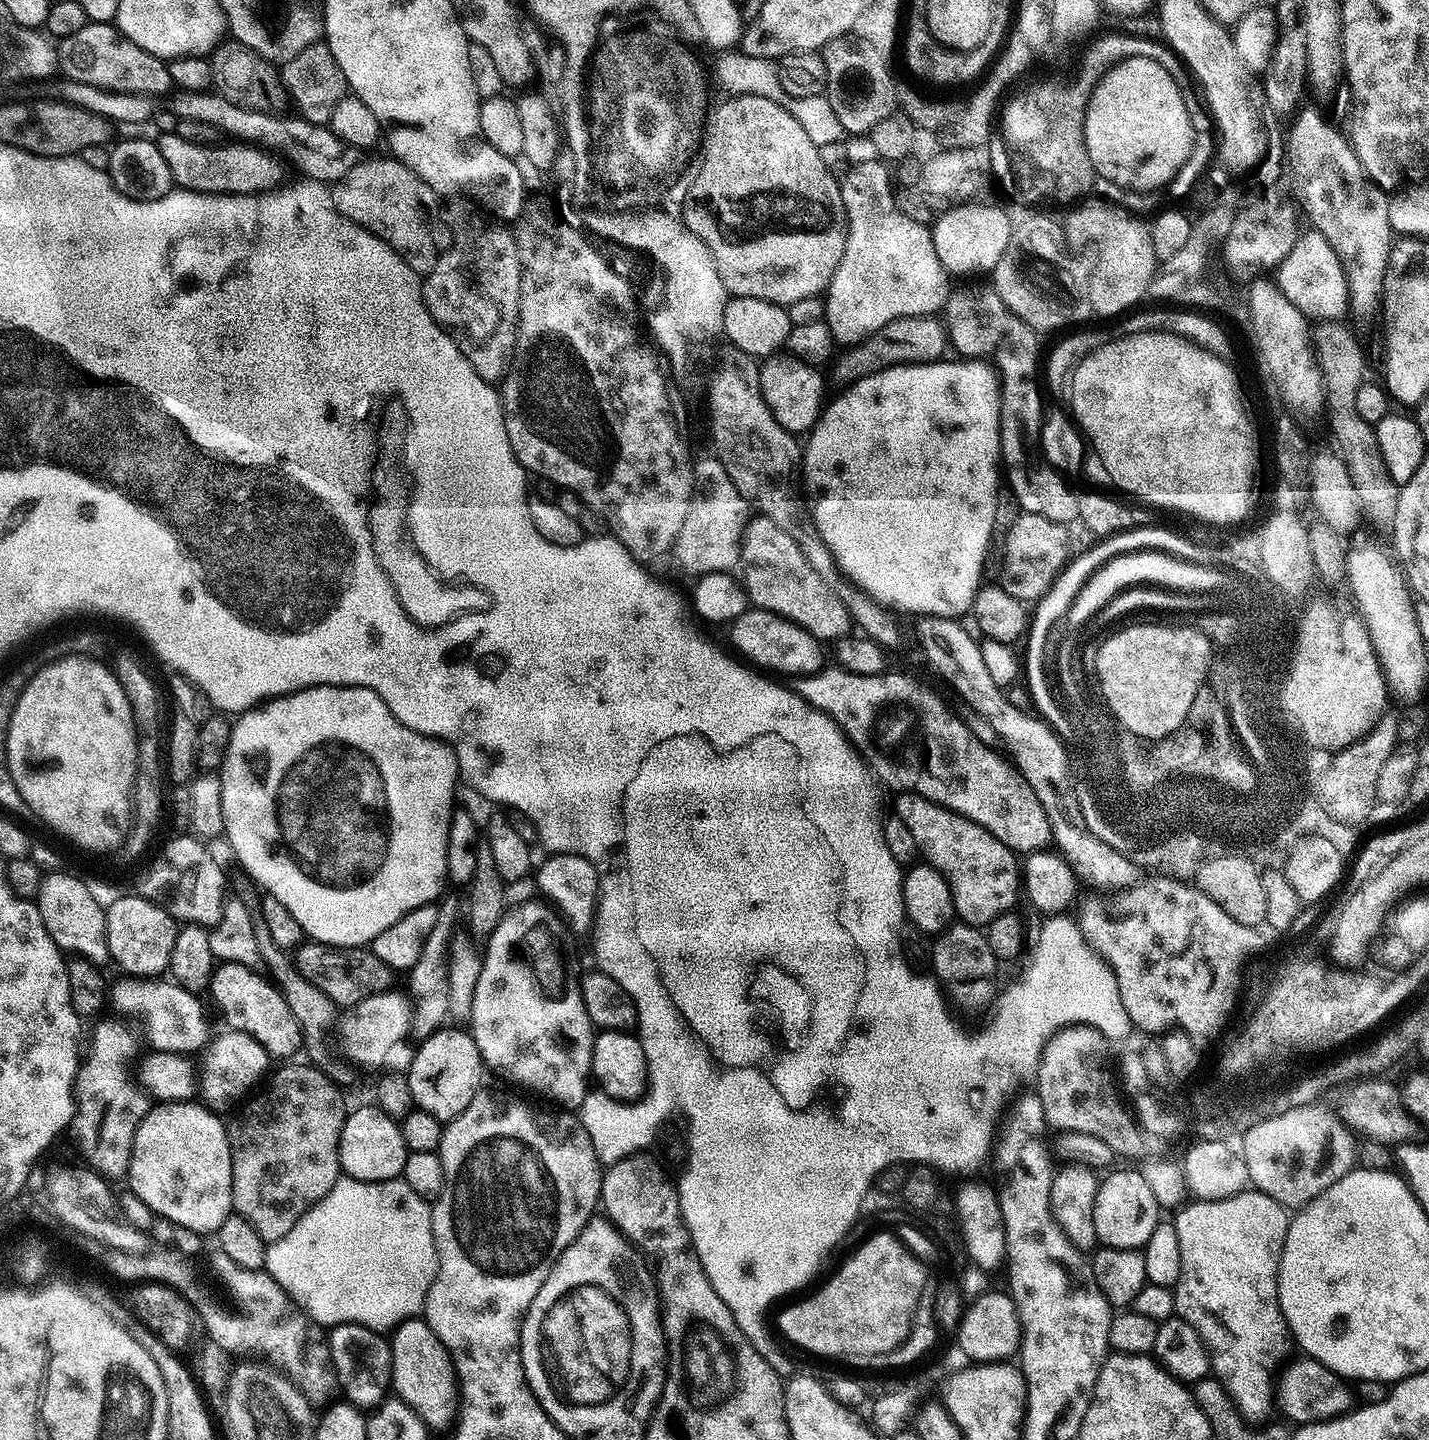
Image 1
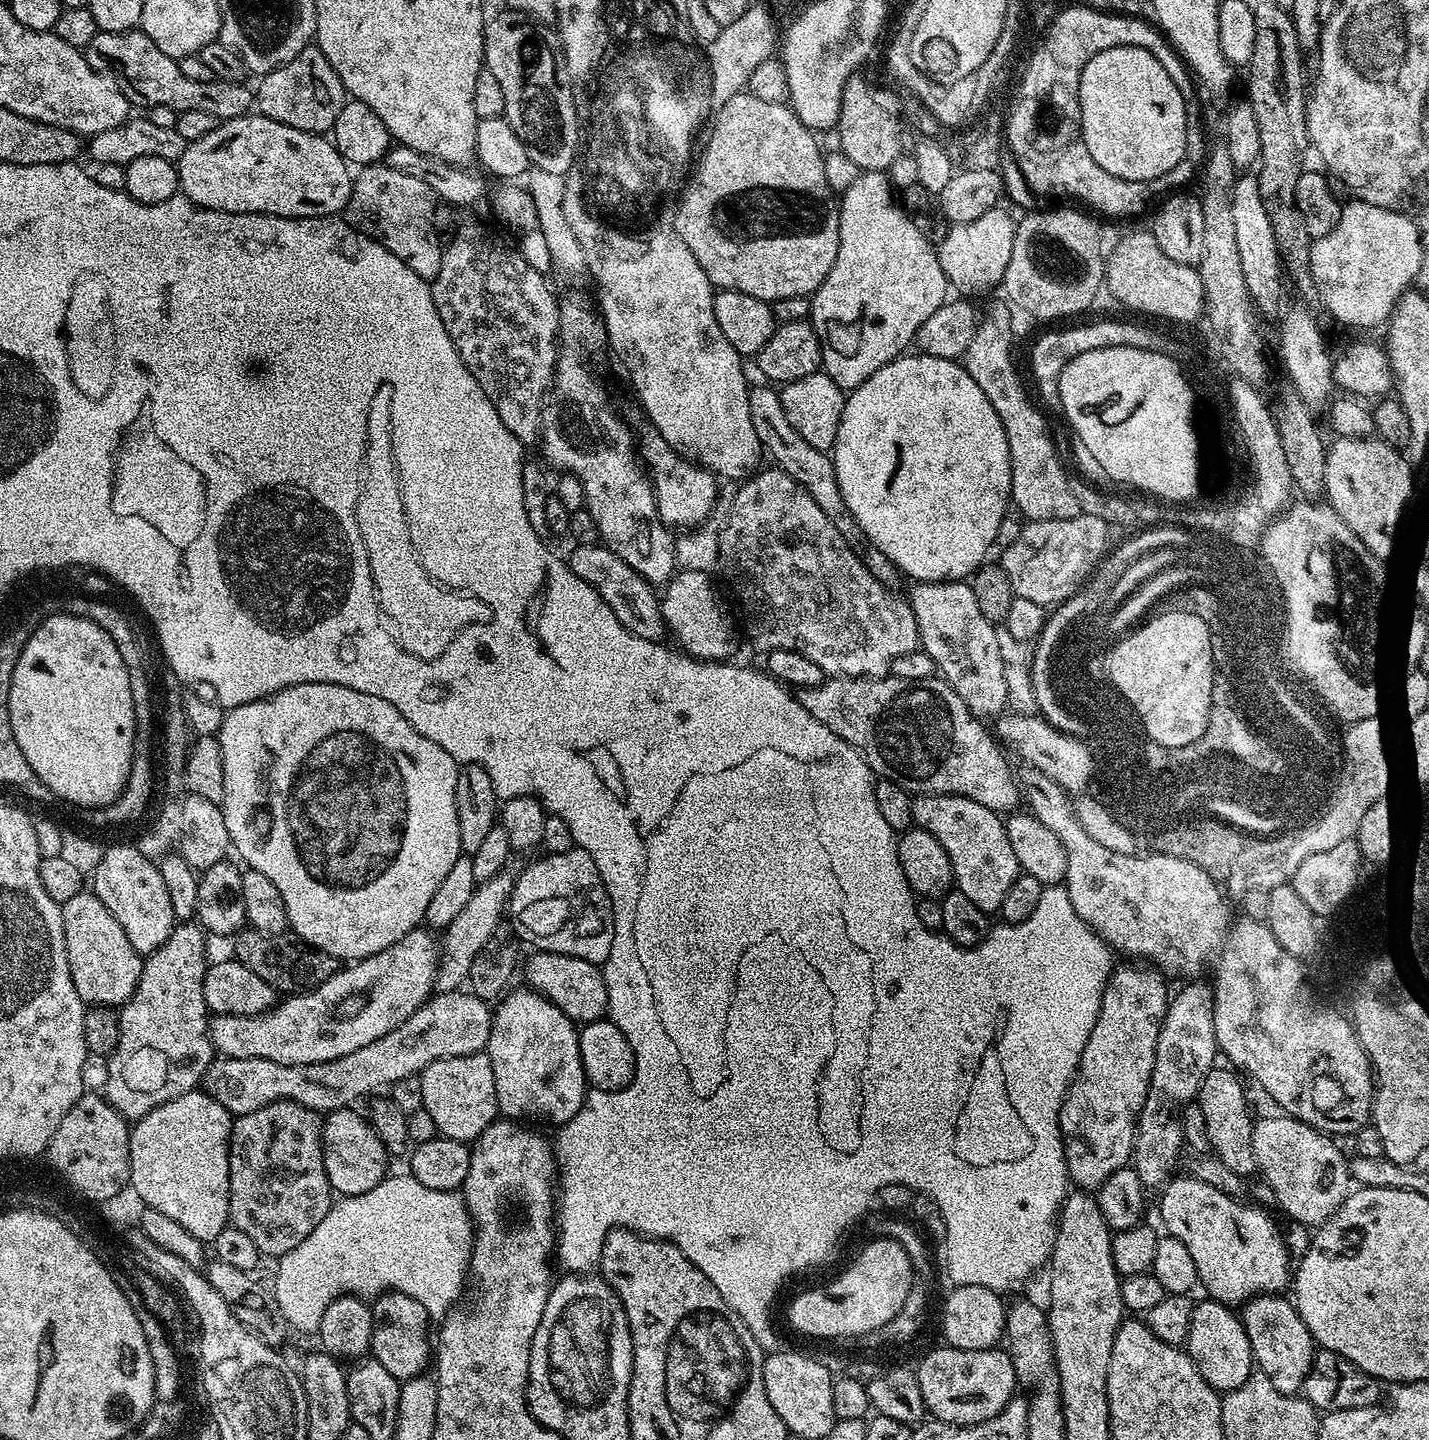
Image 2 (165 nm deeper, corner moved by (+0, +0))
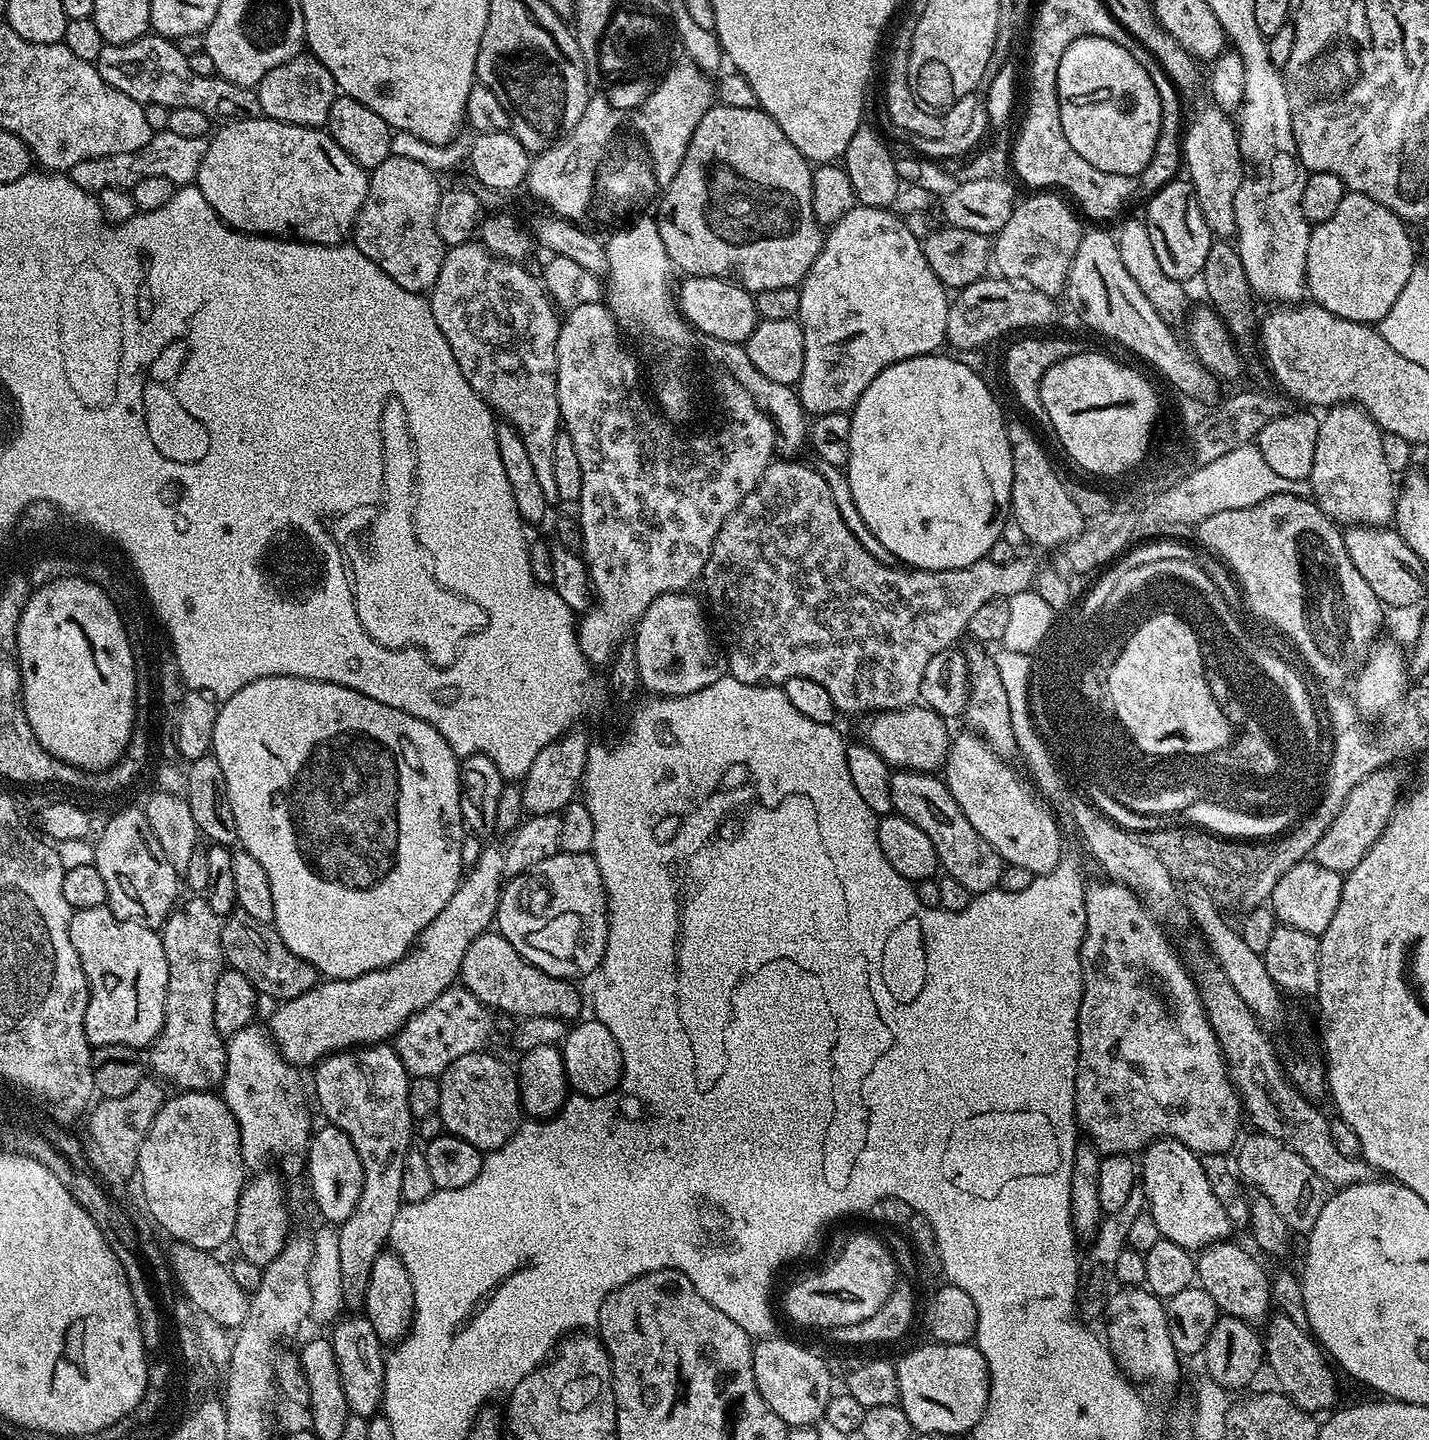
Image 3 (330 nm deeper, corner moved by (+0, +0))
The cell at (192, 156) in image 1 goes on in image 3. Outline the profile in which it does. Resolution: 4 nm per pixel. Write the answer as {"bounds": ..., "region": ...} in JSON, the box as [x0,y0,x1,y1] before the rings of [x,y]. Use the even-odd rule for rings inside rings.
{"bounds":[194,120,369,246],"region":[[[237,120],[224,122],[211,133],[205,156],[198,166],[194,187],[210,202],[217,216],[238,232],[304,240],[310,246],[343,244],[349,239],[356,216],[366,202],[369,173],[338,146],[327,131],[303,128],[277,120]]]}

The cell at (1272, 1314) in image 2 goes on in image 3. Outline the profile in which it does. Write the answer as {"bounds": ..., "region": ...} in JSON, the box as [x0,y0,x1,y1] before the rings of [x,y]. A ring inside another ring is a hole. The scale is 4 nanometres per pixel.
{"bounds":[1196,1243,1274,1326],"region":[[[1232,1243],[1212,1244],[1196,1256],[1199,1287],[1214,1298],[1223,1315],[1233,1316],[1253,1326],[1263,1325],[1273,1311],[1271,1308],[1274,1308],[1269,1269],[1264,1269],[1246,1249]]]}

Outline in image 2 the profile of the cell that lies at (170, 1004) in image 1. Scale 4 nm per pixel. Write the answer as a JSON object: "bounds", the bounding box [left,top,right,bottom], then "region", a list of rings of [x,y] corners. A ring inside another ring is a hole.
{"bounds":[210,926,439,1064],"region":[[[417,926],[386,950],[341,967],[311,992],[289,995],[285,1004],[277,1003],[259,1016],[213,1015],[210,1020],[212,1047],[221,1057],[270,1059],[271,1062],[284,1064],[326,1063],[340,1059],[397,1031],[415,1011],[427,1003],[434,992],[432,983],[439,960],[437,937],[431,931]]]}

